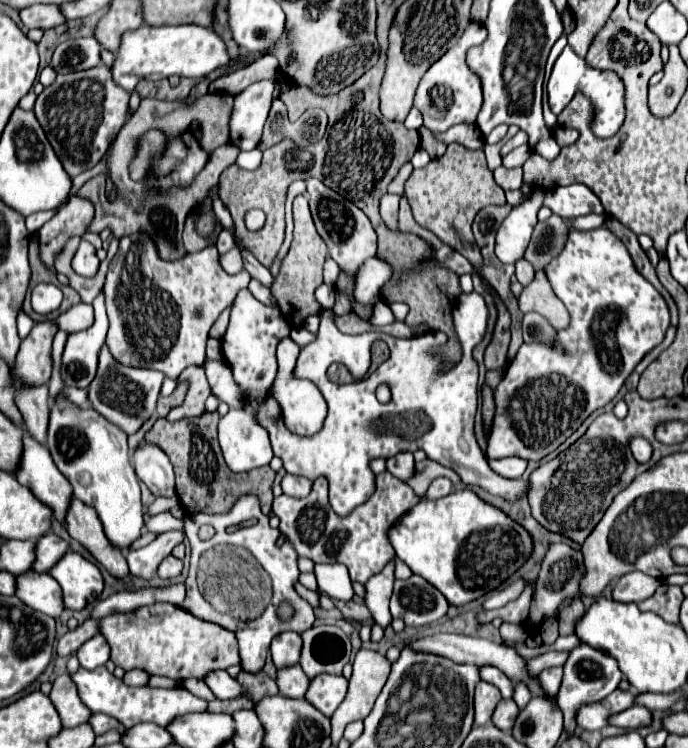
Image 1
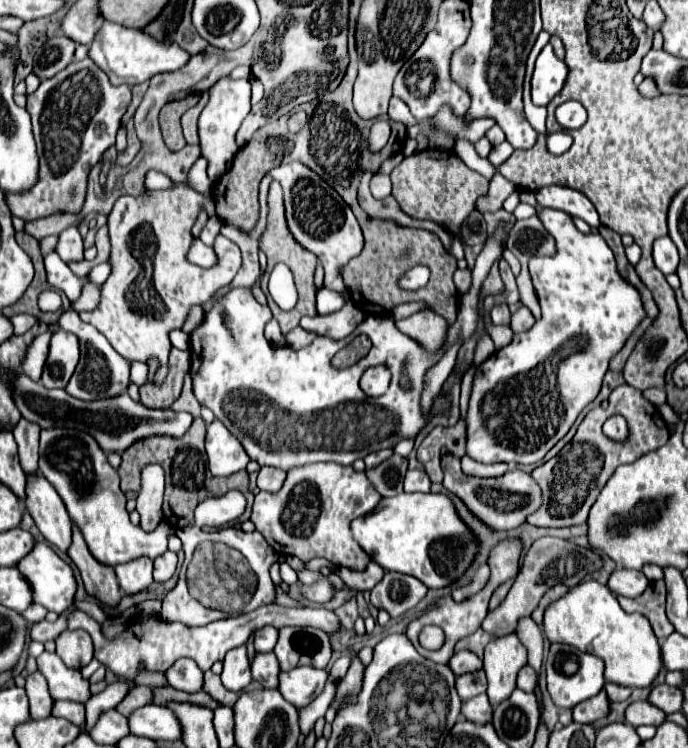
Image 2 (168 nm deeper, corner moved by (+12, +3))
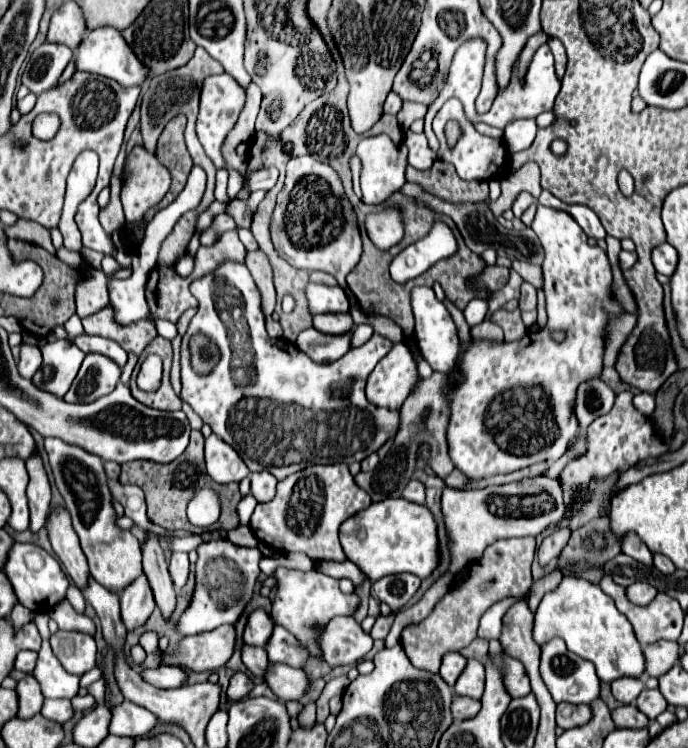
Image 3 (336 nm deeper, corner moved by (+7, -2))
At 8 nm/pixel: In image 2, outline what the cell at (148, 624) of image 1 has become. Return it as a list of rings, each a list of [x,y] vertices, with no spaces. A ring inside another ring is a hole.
[[[268,604],[262,606],[254,612],[240,614],[236,618],[226,618],[226,620],[216,620],[212,624],[190,628],[184,626],[182,622],[164,622],[154,616],[134,616],[132,622],[126,626],[126,630],[116,636],[116,638],[106,638],[102,632],[102,624],[98,624],[92,616],[84,612],[74,612],[68,618],[68,628],[82,628],[86,630],[92,640],[94,640],[94,658],[112,670],[118,678],[128,678],[134,680],[140,670],[148,672],[166,672],[168,666],[172,666],[180,658],[192,658],[200,670],[210,670],[214,662],[224,660],[226,652],[246,644],[246,640],[258,629],[264,626],[274,626],[274,628],[284,628],[284,626],[316,626],[324,632],[336,632],[340,628],[338,618],[334,612],[326,608],[284,608],[278,604]]]

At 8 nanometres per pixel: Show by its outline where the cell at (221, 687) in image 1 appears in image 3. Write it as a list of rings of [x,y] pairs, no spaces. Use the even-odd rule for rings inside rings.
[[[159,665],[157,669],[141,669],[141,679],[157,689],[173,689],[185,681],[185,673],[177,667]]]

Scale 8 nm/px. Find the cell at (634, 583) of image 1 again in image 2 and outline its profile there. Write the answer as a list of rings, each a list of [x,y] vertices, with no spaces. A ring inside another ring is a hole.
[[[614,570],[608,578],[608,588],[614,594],[636,598],[640,596],[648,586],[648,578],[638,570]]]

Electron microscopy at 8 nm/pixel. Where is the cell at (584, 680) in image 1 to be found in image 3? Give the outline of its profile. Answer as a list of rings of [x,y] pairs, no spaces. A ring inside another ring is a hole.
[[[551,639],[541,645],[541,679],[547,685],[551,697],[555,703],[569,701],[569,703],[591,703],[599,697],[599,679],[595,673],[593,663],[581,659],[579,655],[573,655],[561,639]]]

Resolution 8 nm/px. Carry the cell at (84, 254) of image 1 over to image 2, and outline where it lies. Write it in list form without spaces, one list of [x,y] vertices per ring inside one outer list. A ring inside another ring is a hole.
[[[72,226],[72,228],[66,228],[66,230],[60,234],[56,252],[58,252],[58,256],[60,256],[66,264],[84,260],[84,244],[82,244],[82,236],[80,236],[78,228],[74,228],[74,226]]]

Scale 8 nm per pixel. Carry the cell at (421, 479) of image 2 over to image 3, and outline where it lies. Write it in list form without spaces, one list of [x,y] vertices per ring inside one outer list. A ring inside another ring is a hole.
[[[409,481],[407,487],[403,489],[403,497],[407,501],[413,501],[413,503],[425,503],[425,487],[421,481]]]

